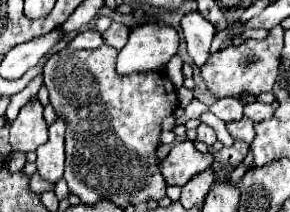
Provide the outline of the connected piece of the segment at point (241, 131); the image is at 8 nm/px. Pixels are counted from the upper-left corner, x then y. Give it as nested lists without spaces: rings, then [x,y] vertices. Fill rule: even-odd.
[[[242,116],[242,120],[238,120],[238,122],[228,122],[226,128],[228,128],[228,132],[232,134],[234,140],[242,140],[246,144],[250,144],[252,138],[256,136],[254,128],[252,128],[252,120],[246,118],[246,116]]]

